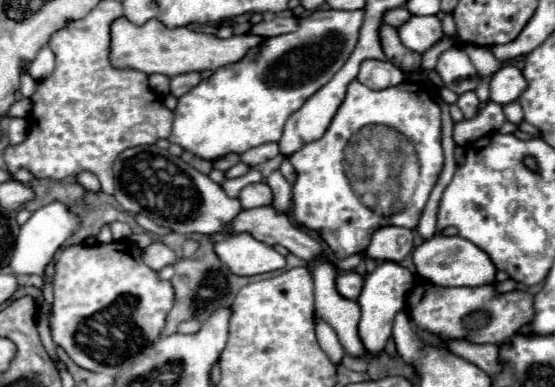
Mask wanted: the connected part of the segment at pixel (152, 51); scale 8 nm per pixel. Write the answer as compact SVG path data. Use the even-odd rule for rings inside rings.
M124 17L112 21L110 35L112 35L112 51L110 51L112 67L134 69L146 75L160 73L166 77L174 77L188 71L206 71L206 69L216 71L226 63L240 61L248 49L256 47L262 41L262 37L256 35L234 35L230 39L218 39L214 35L198 33L188 27L170 29L164 27L158 19L150 19L148 23L144 23L144 27L136 27L134 23L128 23L128 19Z

